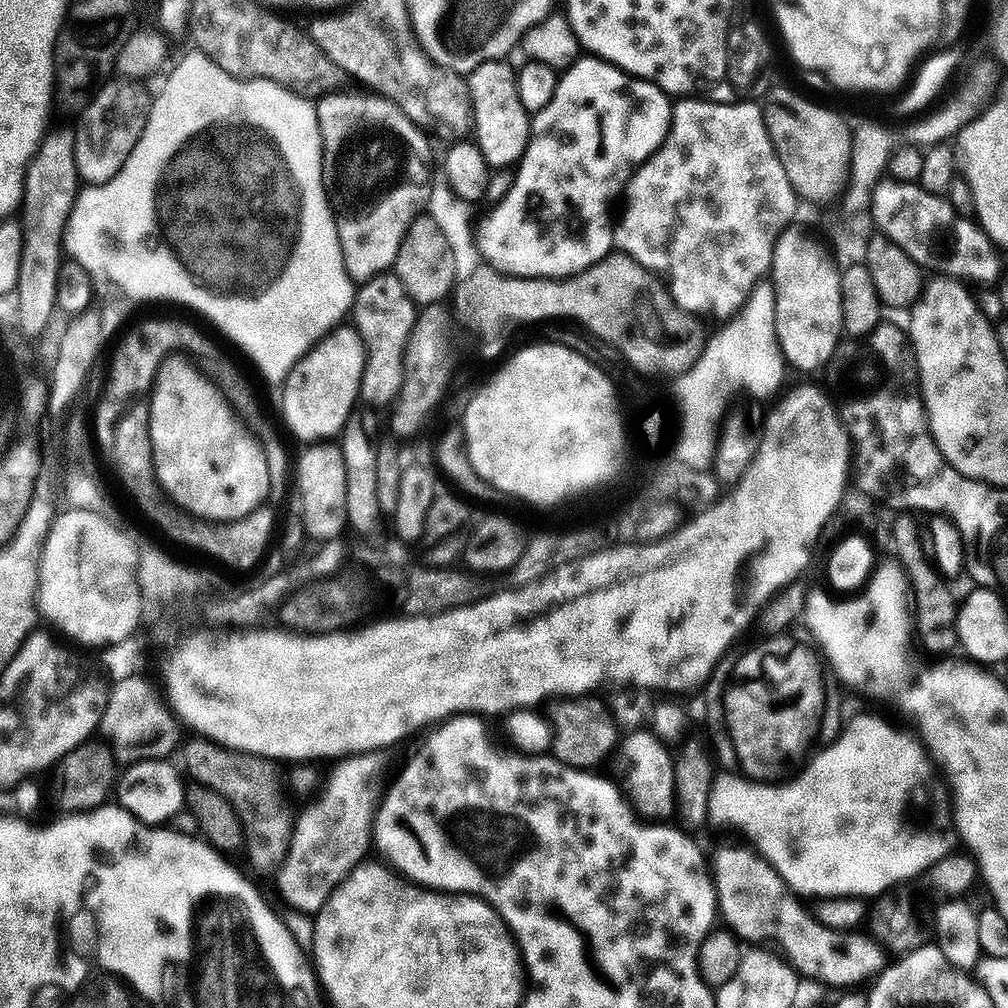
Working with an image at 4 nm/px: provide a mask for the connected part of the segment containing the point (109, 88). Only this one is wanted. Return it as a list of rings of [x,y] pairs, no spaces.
[[[109,79],[93,91],[79,113],[80,121],[74,125],[74,162],[85,185],[110,182],[110,178],[122,170],[126,158],[130,158],[130,150],[138,146],[138,138],[142,138],[150,107],[150,92],[144,87],[143,83],[135,80]]]

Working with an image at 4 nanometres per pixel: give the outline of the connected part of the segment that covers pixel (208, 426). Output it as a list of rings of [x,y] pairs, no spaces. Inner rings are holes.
[[[171,354],[160,363],[160,369],[156,371],[156,382],[152,385],[150,393],[151,400],[152,405],[147,405],[146,411],[148,414],[148,433],[152,439],[152,464],[156,468],[156,477],[160,485],[164,487],[165,493],[173,504],[177,504],[183,511],[190,512],[193,516],[198,516],[201,519],[221,521],[242,518],[246,514],[253,512],[255,508],[261,507],[269,499],[271,490],[270,474],[267,473],[267,458],[261,441],[256,436],[252,437],[248,433],[247,426],[236,417],[238,415],[237,409],[229,404],[223,393],[187,355]]]

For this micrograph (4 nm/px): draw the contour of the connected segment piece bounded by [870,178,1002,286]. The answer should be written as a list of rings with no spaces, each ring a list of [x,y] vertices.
[[[881,178],[872,187],[871,212],[876,228],[902,246],[902,250],[906,250],[921,268],[933,268],[933,273],[965,281],[978,280],[982,286],[992,286],[999,281],[1002,269],[997,245],[988,239],[975,219],[957,215],[948,198],[930,194],[916,182],[907,184]]]

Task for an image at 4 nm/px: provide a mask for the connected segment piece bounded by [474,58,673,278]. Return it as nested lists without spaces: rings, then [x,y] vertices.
[[[580,58],[577,59],[575,64],[563,69],[562,75],[556,82],[554,98],[541,112],[535,113],[531,117],[533,137],[526,145],[523,158],[518,161],[513,185],[504,197],[491,205],[492,209],[481,218],[480,225],[479,222],[475,225],[475,246],[484,256],[488,265],[497,268],[498,271],[504,272],[508,276],[563,278],[586,270],[594,262],[598,262],[602,257],[613,251],[614,216],[613,213],[611,216],[608,211],[611,210],[612,203],[615,200],[617,203],[618,197],[623,193],[633,171],[639,168],[645,160],[649,160],[658,150],[658,146],[662,146],[662,142],[668,133],[668,128],[672,124],[672,106],[673,101],[668,93],[658,86],[654,86],[648,80],[638,80],[635,76],[630,76],[627,72],[623,72],[622,69],[615,68],[607,60]]]

